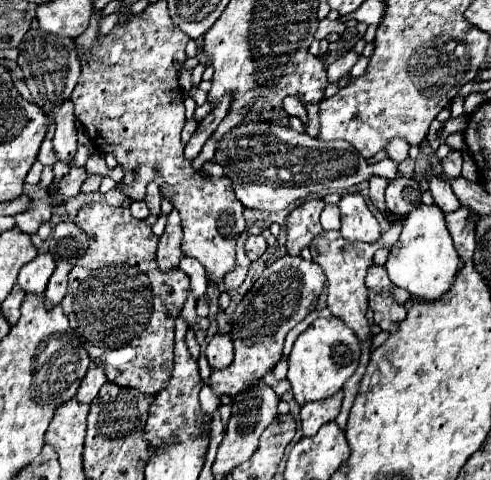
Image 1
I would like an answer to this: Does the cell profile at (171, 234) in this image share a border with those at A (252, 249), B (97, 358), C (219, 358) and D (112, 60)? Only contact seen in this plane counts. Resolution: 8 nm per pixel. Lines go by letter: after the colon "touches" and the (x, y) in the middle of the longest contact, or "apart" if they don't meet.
A: apart
B: touches (156, 260)
C: apart
D: touches (182, 231)

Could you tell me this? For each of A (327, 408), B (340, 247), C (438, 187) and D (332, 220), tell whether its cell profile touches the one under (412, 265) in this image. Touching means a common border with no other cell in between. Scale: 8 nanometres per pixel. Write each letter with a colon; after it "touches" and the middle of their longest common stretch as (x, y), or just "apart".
A: apart
B: touches (397, 239)
C: touches (439, 208)
D: apart

